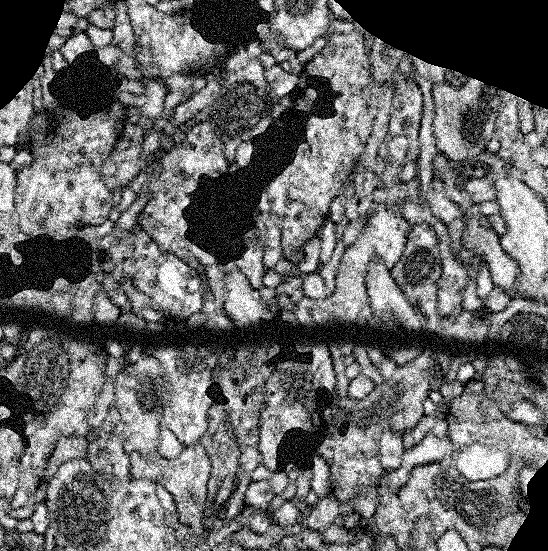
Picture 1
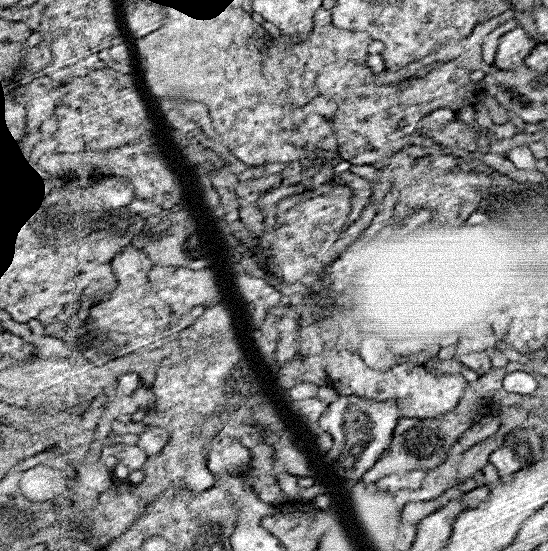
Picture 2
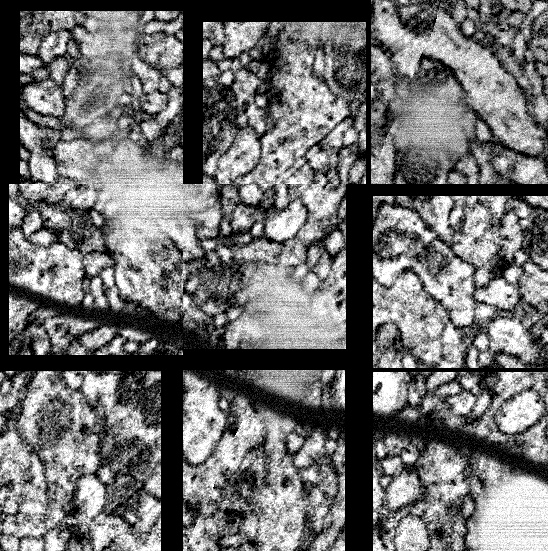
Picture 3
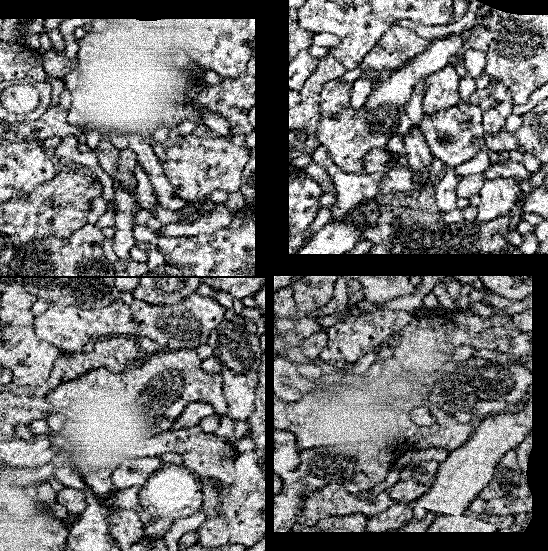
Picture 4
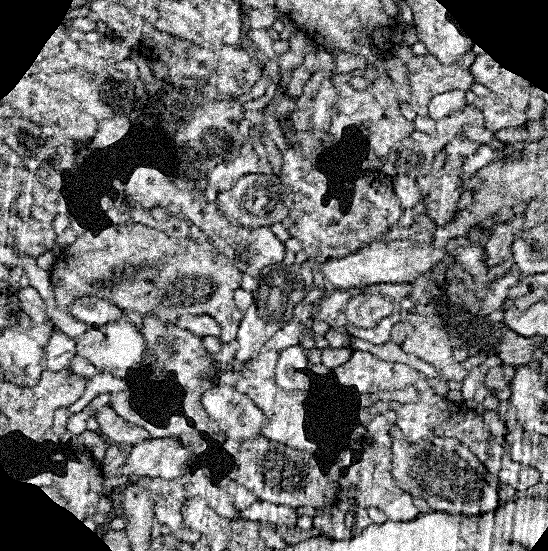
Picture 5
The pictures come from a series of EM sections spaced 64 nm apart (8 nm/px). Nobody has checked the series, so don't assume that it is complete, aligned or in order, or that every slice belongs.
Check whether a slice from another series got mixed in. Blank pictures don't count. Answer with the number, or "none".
none

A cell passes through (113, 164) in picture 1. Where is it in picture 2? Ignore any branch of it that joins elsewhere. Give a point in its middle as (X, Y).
(456, 135)

